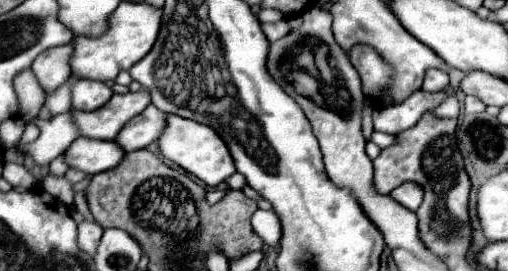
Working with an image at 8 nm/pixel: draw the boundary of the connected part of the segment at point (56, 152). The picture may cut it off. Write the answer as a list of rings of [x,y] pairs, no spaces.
[[[72,112],[58,114],[50,120],[36,118],[40,126],[40,136],[36,142],[28,144],[24,152],[30,154],[38,164],[50,164],[56,156],[60,156],[74,142],[74,138],[80,136],[78,126],[74,124],[70,116]]]

